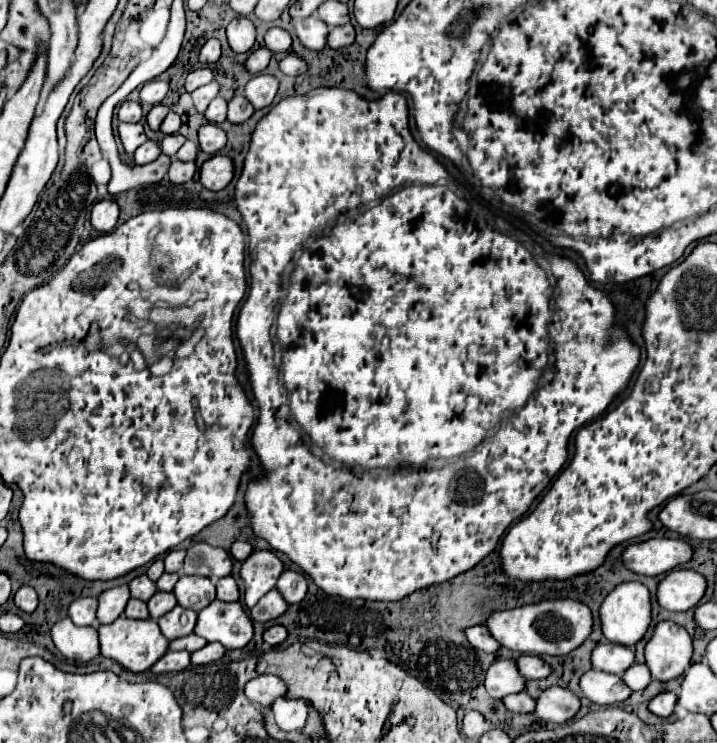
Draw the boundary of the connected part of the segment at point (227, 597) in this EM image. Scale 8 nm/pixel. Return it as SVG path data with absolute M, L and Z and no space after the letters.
M232 576L220 578L218 584L216 584L216 588L218 588L218 600L222 600L222 602L236 602L240 598L236 580Z

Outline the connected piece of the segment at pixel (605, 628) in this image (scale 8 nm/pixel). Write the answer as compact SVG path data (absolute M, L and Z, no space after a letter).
M624 582L618 584L602 602L600 608L600 620L602 620L602 632L604 636L614 642L614 644L622 644L622 646L632 646L636 642L640 642L652 622L652 598L650 598L650 590L640 584L640 582Z

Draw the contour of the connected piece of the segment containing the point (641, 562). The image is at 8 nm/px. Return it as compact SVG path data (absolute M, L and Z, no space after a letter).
M650 538L624 550L624 566L636 574L660 576L690 562L694 548L680 538Z

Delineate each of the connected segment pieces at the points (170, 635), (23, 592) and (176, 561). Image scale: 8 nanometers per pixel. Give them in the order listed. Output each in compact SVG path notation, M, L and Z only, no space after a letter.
M174 606L168 614L164 614L158 620L158 626L160 626L160 632L168 640L176 640L176 638L192 634L194 626L196 626L196 620L198 620L198 614L194 610L188 610L188 608L182 608L182 606Z
M22 586L16 594L14 594L14 602L22 612L34 612L38 606L38 596L36 590L30 586Z
M170 550L164 556L164 564L166 564L166 572L180 572L182 570L182 562L184 562L186 552L184 550Z

